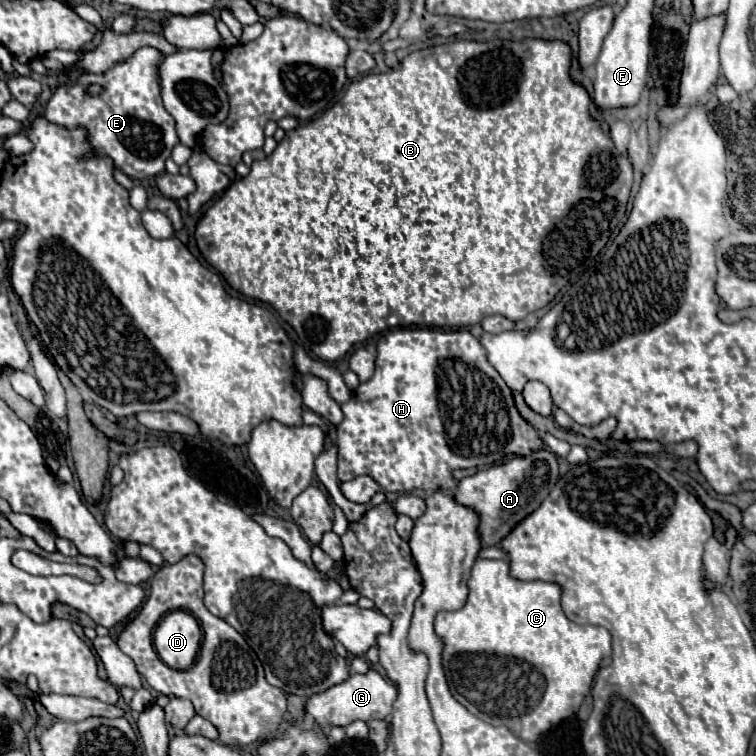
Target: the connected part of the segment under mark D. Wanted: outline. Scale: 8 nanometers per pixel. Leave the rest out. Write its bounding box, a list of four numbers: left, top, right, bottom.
[153,610,201,670]

